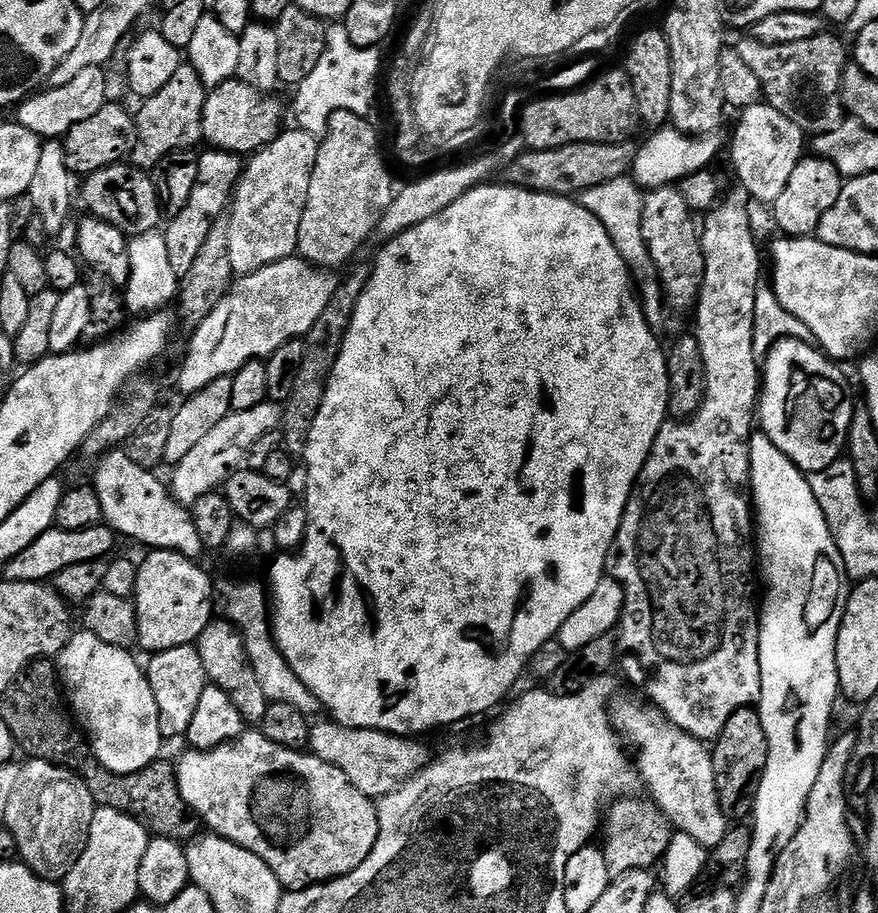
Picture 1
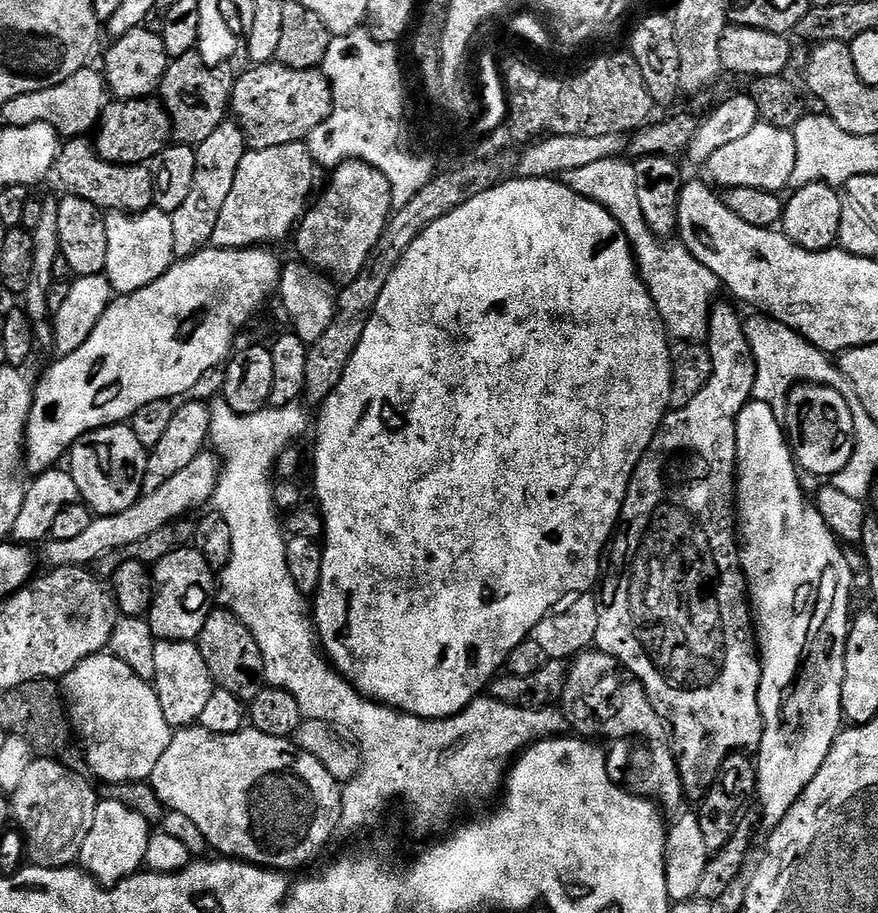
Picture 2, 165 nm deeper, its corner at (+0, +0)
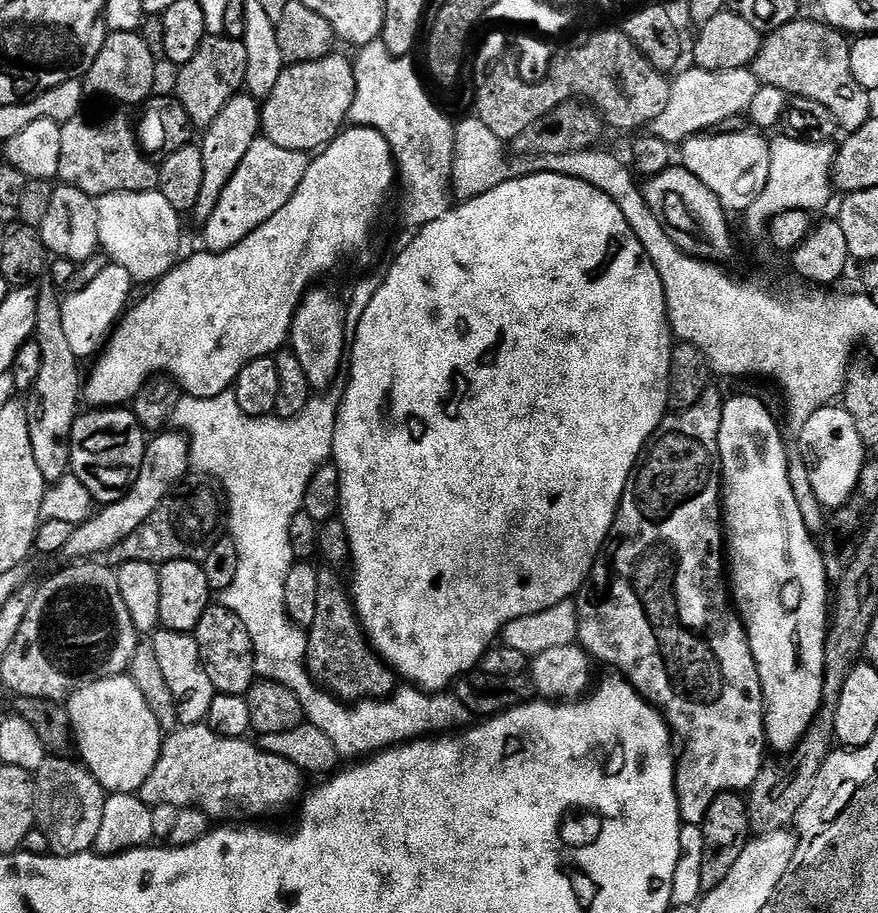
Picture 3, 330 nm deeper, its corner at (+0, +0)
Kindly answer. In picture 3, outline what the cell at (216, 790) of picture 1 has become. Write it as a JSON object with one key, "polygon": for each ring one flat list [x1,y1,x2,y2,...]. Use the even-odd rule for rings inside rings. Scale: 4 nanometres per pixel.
{"polygon":[[207,723,177,727,175,732,169,732,163,737,160,757,139,790,141,802,149,806,172,804,178,809,195,805,213,821,220,820,216,822,248,822,256,818,252,816,268,816,271,812,290,807,292,803,295,805,301,799,300,787,305,780,300,768,286,758,278,758,278,754,265,752,259,743,252,741,251,744,250,741,248,738,231,740,219,736,208,728]]}

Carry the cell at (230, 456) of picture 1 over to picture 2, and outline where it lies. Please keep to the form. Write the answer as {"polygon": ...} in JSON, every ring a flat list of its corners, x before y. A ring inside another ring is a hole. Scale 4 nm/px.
{"polygon":[[205,450,186,466,186,470,180,470,170,478,170,482,164,482,158,486,158,490,141,495,140,501,130,510,126,510,117,516,96,516,90,522,90,527,80,536,70,538,67,542,52,540,45,543,44,556,49,560,52,568,84,568,95,565,104,556,112,552,122,550,131,544,142,542,150,534,167,528,177,522,183,521,187,512,200,508,204,503,211,501,216,494,216,481,220,478,222,464,215,451]]}

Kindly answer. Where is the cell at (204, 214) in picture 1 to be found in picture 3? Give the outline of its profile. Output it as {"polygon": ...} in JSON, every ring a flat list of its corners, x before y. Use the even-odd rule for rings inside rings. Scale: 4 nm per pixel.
{"polygon":[[251,94,232,96,230,102,222,106,222,114,218,114,218,118,214,118,214,122,203,129,204,140,199,141,202,150,202,188,198,190,198,200,190,213,191,219,197,220,197,225,204,225,210,214,214,214,222,190,230,182,234,170,238,170,246,150,250,150,260,135,258,100]]}

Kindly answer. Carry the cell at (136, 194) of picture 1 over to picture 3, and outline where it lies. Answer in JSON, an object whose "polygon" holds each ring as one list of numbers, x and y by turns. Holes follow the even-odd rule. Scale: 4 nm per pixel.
{"polygon":[[81,114,60,124,62,152,58,158,59,179,69,188,82,190,86,195,99,198,115,192,154,192,160,186,160,169,151,164,149,157,136,139,133,121,124,116,104,116,101,120,87,120]]}

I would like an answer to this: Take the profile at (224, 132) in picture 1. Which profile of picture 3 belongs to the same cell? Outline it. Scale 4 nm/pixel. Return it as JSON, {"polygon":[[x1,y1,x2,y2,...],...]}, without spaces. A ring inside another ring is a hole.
{"polygon":[[333,54,305,64,290,64,284,73,274,82,274,88,268,96,263,97,262,107,258,112,258,123,263,139,274,142,274,146,282,146,282,150,315,153,332,143,340,135,348,120,348,111,356,93,353,61,339,54]]}

